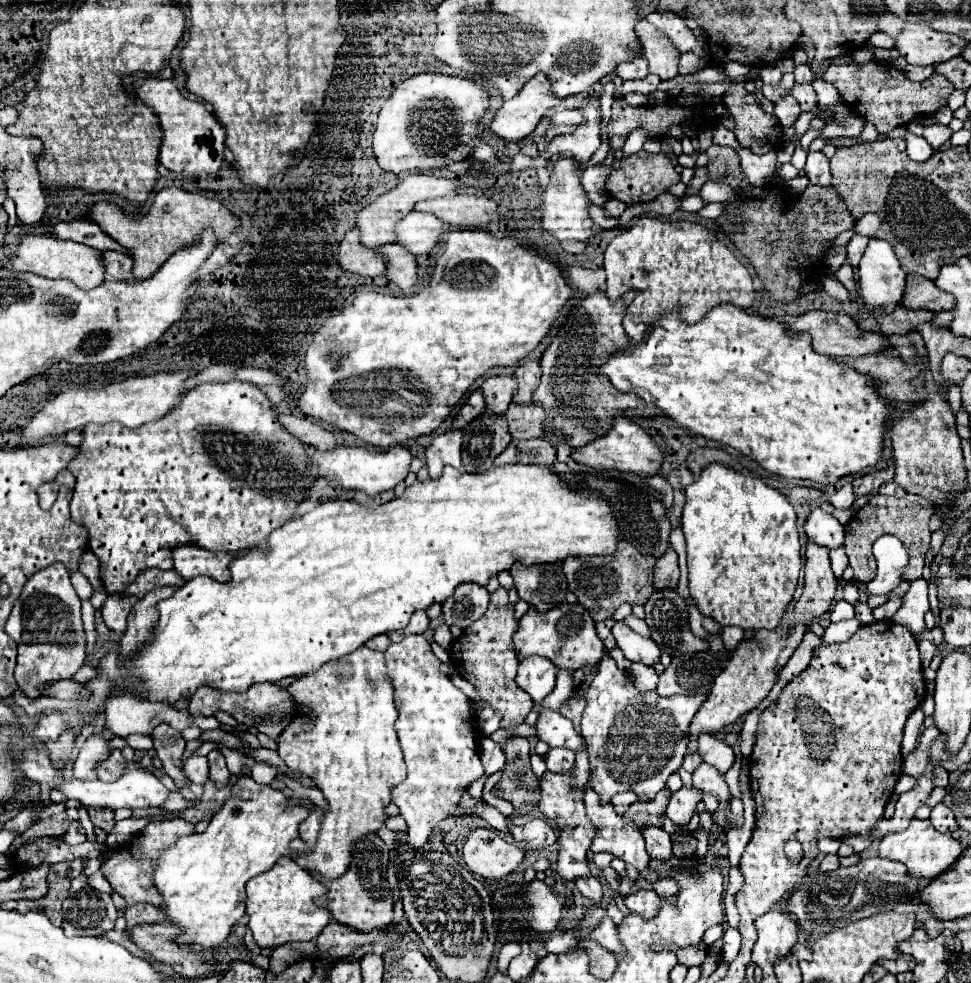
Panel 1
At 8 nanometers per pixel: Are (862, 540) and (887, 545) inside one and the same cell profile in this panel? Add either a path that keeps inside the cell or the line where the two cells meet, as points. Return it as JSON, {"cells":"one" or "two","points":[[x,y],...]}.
{"cells":"two","points":[[877,571],[877,562],[873,555],[873,545],[878,538],[885,535],[897,536],[904,543],[909,556],[908,564]]}

